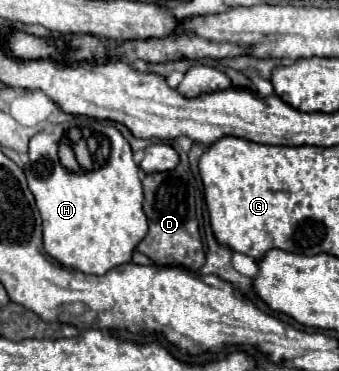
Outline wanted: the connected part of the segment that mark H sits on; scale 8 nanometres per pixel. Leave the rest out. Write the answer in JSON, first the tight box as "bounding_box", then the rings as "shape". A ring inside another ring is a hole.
{"bounding_box":[24,116,148,276],"shape":[[[80,116],[72,122],[58,124],[52,134],[38,132],[30,140],[28,154],[30,162],[24,166],[24,174],[42,216],[46,254],[62,266],[96,276],[130,262],[132,252],[148,232],[148,222],[142,210],[140,168],[132,160],[128,140],[114,126]],[[72,126],[76,134],[90,136],[88,148],[94,170],[68,172],[58,162],[58,142]]]}

